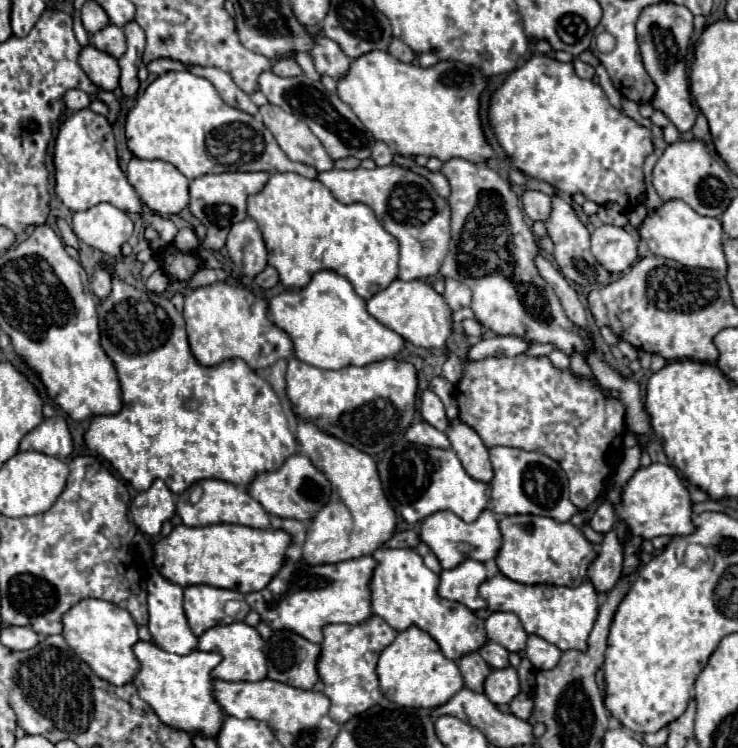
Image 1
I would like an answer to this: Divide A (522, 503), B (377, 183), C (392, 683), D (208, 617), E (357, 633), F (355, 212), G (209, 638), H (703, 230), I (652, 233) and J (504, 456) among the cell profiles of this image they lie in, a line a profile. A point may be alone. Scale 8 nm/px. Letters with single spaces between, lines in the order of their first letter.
A J
B
C
D
E
F
G
H I

